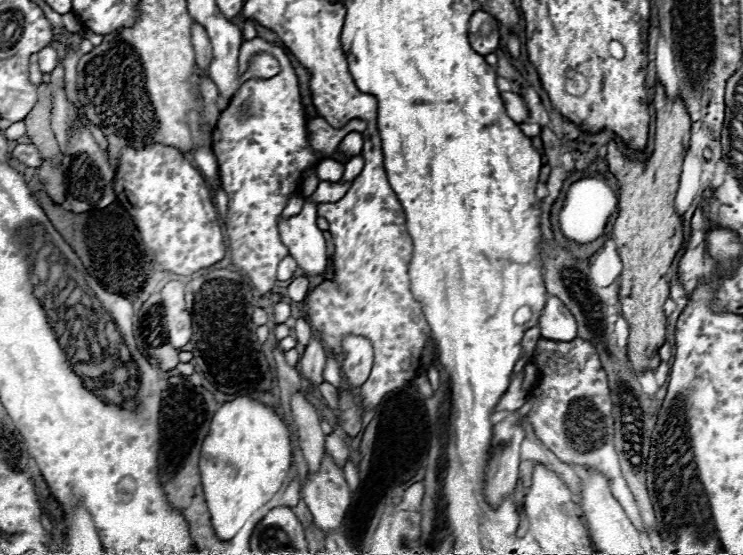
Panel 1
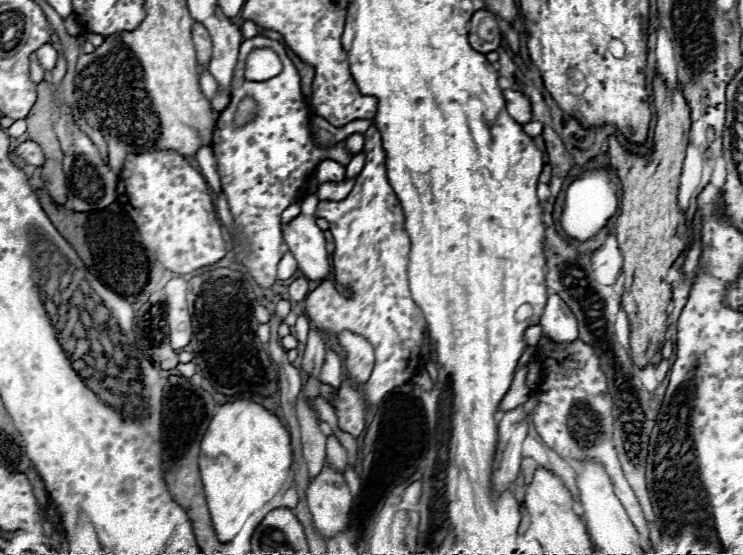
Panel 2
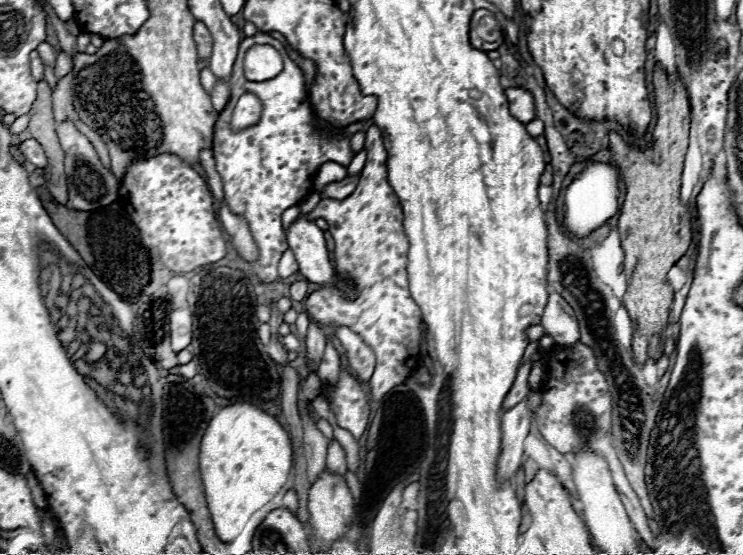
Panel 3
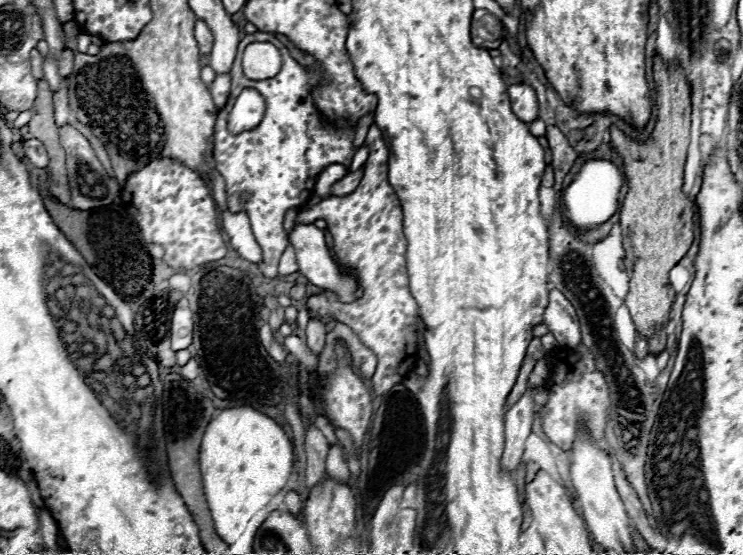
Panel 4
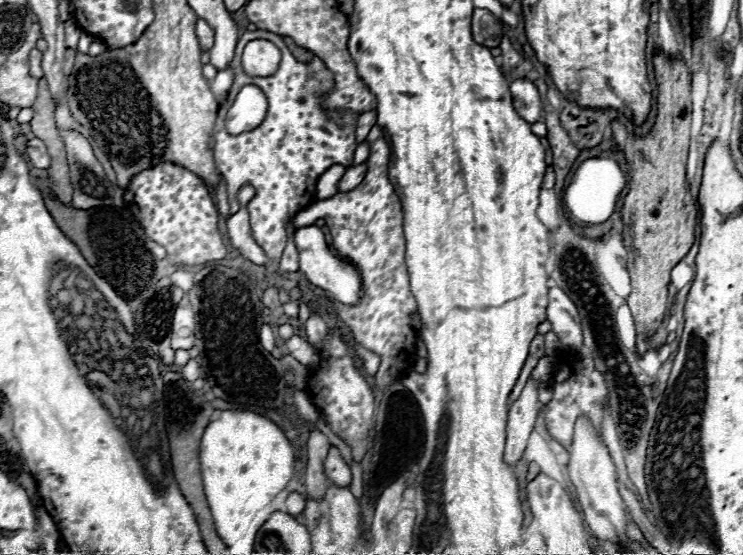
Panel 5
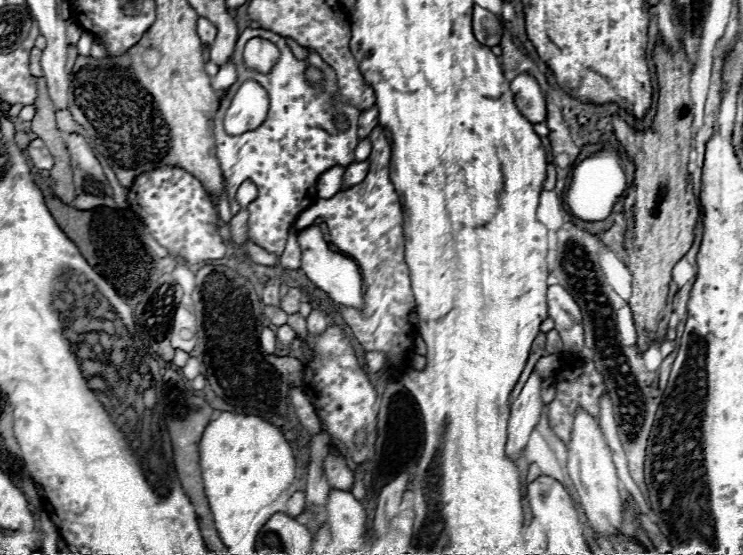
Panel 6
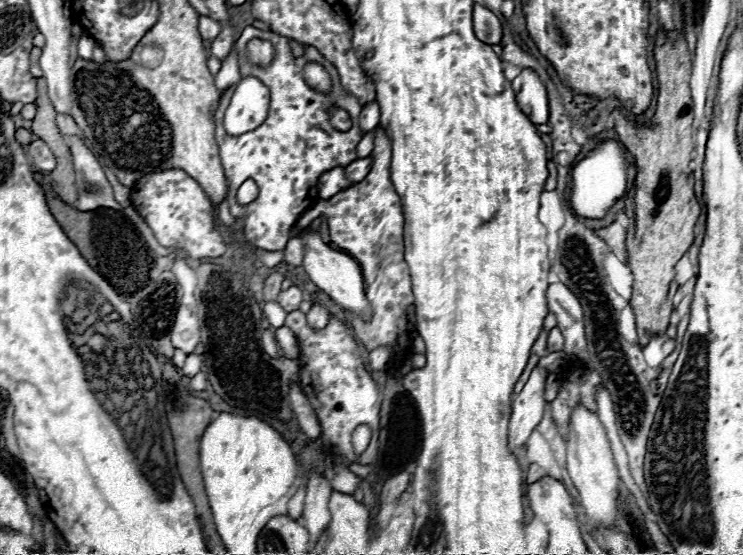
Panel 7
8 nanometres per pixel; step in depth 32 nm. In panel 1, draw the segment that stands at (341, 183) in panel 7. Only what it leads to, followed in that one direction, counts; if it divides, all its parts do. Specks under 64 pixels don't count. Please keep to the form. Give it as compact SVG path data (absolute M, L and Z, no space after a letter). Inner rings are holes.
M322 160L318 166L318 178L324 182L338 182L342 178L344 164L338 160Z

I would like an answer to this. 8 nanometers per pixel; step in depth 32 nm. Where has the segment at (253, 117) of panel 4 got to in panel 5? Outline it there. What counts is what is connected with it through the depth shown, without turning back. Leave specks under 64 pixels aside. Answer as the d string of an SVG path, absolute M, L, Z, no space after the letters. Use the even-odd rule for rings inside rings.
M244 86L236 100L242 100L242 132L254 130L264 120L268 108L266 96L256 86Z

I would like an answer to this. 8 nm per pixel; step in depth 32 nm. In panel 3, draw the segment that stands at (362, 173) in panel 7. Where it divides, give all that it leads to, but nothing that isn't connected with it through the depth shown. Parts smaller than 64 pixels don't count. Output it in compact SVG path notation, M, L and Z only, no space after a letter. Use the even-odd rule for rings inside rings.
M354 174L354 176L348 176L348 178L340 180L340 182L332 182L332 184L328 184L328 186L322 188L320 196L322 196L322 198L334 198L334 200L346 198L346 196L356 188L358 178L360 178L360 174Z

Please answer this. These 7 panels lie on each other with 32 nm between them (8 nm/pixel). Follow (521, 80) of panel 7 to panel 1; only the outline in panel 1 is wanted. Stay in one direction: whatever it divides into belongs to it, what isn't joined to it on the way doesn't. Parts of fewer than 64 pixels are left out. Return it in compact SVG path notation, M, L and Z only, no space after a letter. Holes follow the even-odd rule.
M502 92L500 98L504 100L506 112L508 112L508 116L510 116L514 122L520 124L520 122L524 122L524 120L528 118L528 108L526 108L524 100L522 100L518 94L514 94L514 92Z

